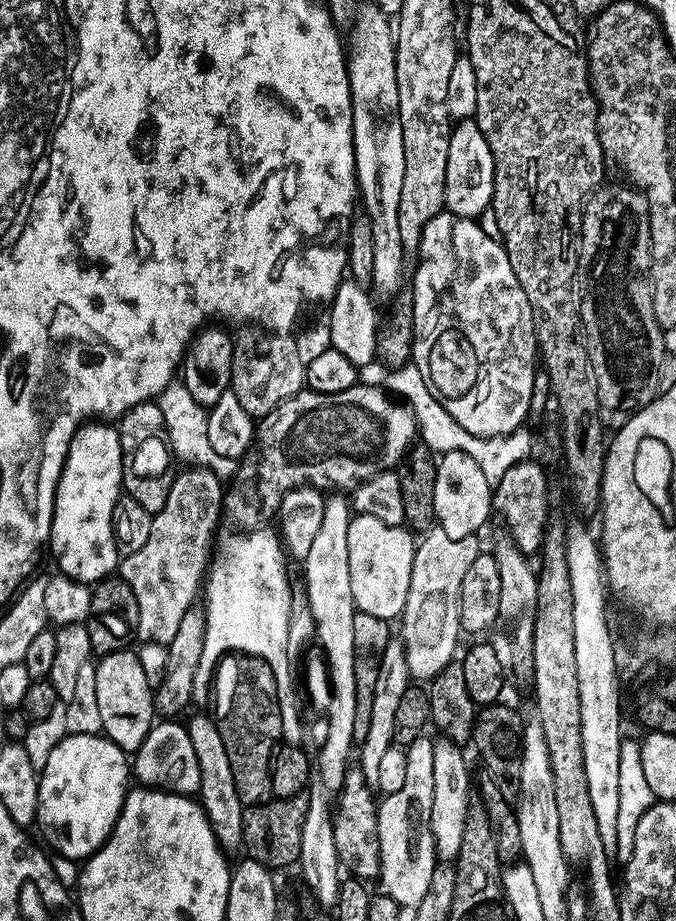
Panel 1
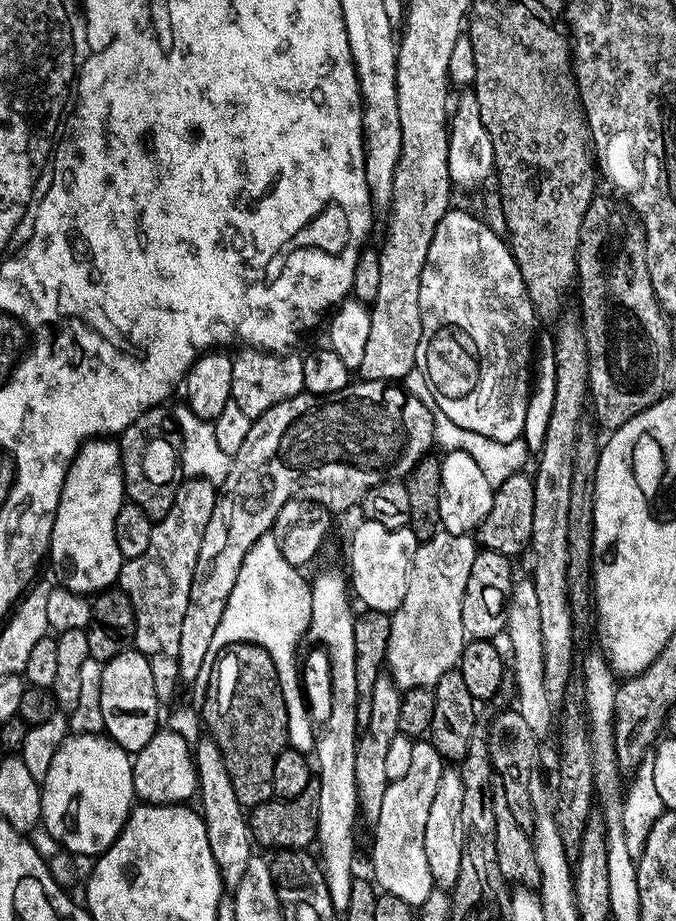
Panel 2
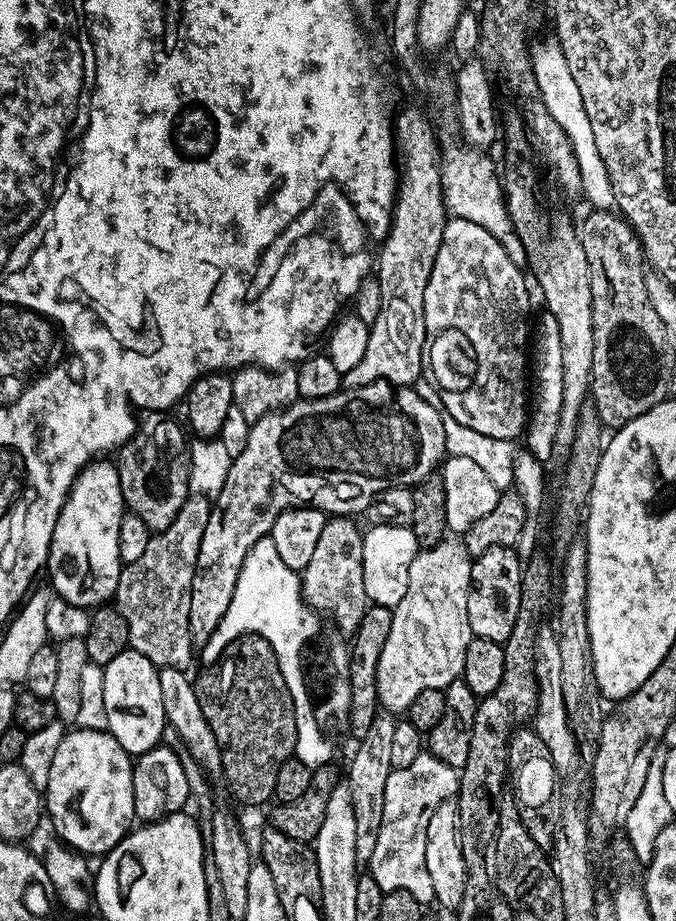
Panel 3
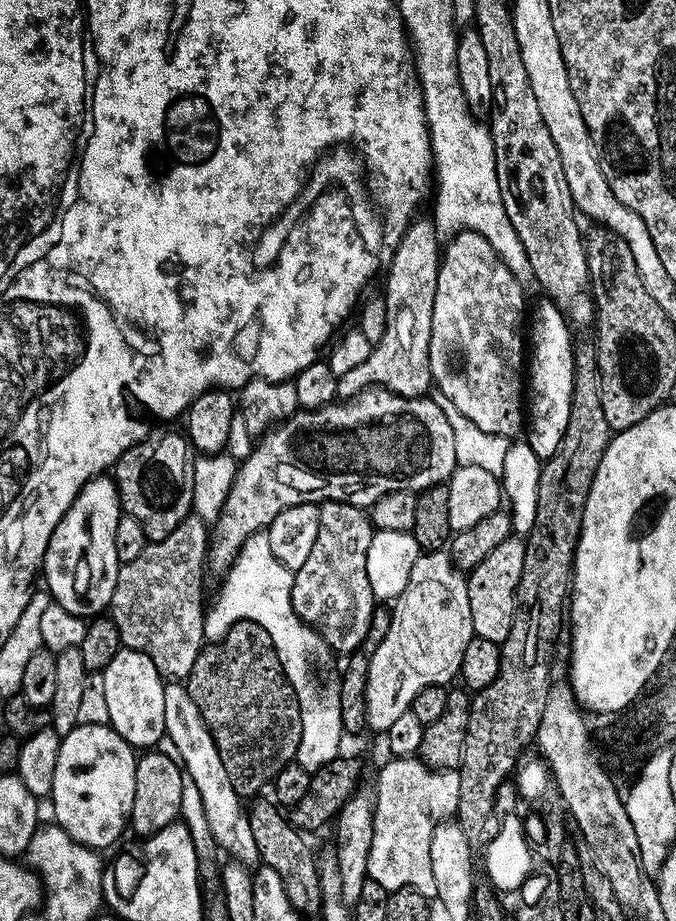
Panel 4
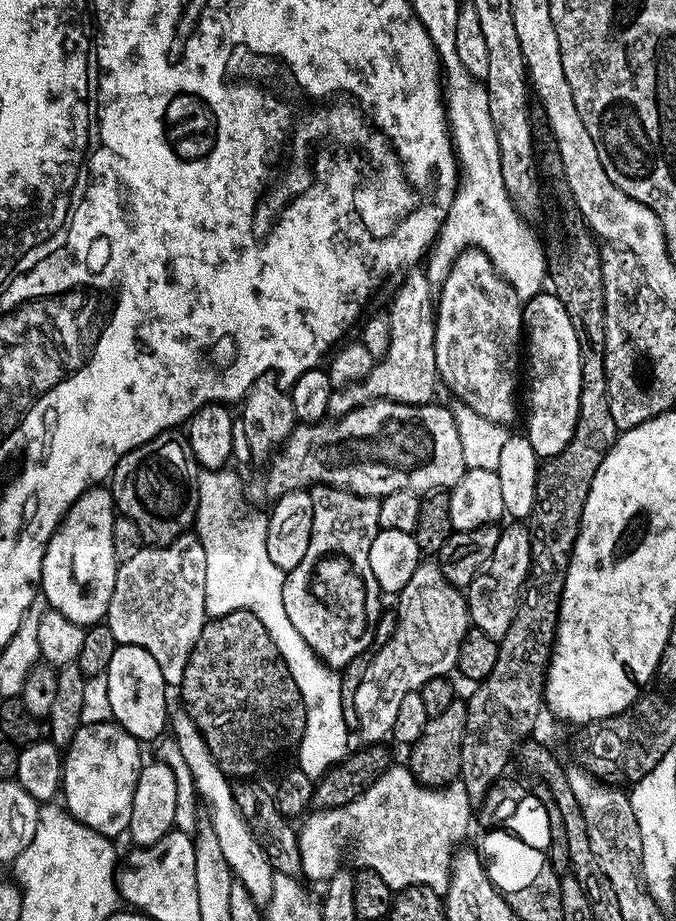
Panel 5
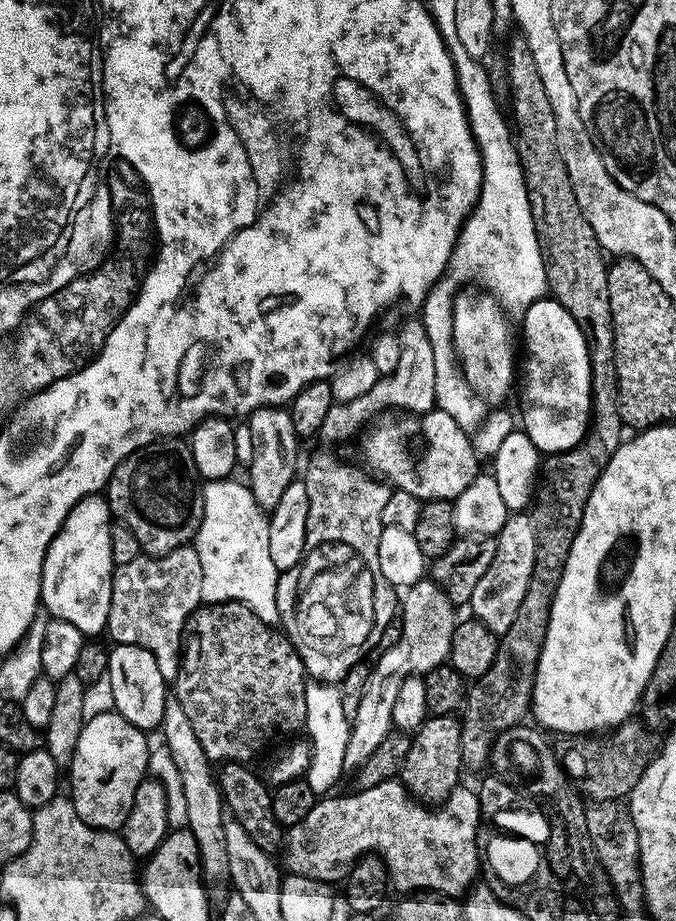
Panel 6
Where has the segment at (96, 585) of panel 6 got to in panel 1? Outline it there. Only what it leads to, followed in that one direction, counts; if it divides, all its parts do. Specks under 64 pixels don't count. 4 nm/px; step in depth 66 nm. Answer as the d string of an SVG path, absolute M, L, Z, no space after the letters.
M88 422L74 434L56 487L50 552L63 575L92 586L118 568L112 519L124 483L120 433L111 423Z

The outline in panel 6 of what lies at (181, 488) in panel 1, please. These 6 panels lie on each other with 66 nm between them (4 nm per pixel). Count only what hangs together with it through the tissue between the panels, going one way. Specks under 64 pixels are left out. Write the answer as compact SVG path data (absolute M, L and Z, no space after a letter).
M185 546L170 550L165 556L146 556L141 554L134 562L119 565L112 574L112 597L106 636L113 645L133 644L142 646L154 654L158 662L158 671L166 682L175 681L182 670L182 645L186 640L186 629L189 627L193 612L202 604L202 562L198 562L195 547Z

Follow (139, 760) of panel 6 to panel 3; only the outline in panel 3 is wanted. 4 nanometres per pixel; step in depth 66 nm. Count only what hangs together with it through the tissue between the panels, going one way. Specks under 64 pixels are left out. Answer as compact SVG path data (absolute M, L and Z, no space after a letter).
M73 727L65 731L62 742L58 742L54 763L50 765L50 782L46 789L46 816L47 819L48 816L52 819L52 828L60 835L57 837L69 848L89 857L100 858L122 837L128 835L136 815L132 781L133 763L133 757L129 756L126 750L122 750L122 746L118 746L116 739L107 730L99 732Z

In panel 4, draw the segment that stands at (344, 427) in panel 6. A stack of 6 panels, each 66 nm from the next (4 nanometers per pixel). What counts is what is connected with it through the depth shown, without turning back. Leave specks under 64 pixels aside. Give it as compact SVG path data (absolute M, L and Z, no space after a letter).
M413 219L404 238L396 247L396 253L386 265L388 281L382 295L386 302L386 330L382 338L372 346L370 358L354 370L339 376L336 382L337 397L356 396L373 386L388 388L400 396L420 398L427 388L433 387L430 370L430 322L434 308L434 290L440 269L442 244L436 235L431 219Z

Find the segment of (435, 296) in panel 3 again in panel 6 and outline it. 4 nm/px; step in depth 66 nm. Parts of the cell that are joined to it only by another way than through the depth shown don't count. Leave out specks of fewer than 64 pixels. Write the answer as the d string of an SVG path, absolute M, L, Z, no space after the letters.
M461 291L459 295L453 299L452 347L455 351L458 367L465 382L471 386L473 392L475 392L481 400L487 402L489 405L496 406L503 401L500 399L502 399L511 388L514 388L514 380L512 384L512 328L508 325L508 323L510 323L509 317L506 315L504 309L500 307L499 300L487 291L476 291L480 292Z

